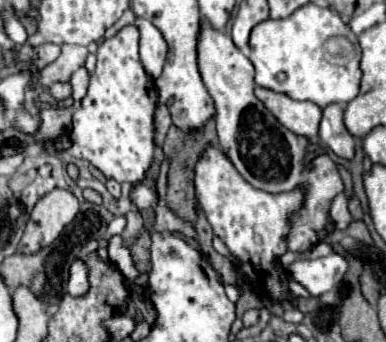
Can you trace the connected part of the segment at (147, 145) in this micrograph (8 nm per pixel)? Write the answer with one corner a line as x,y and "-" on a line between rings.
128,25
112,39
100,43
88,95
72,117
72,149
68,155
90,161
108,179
116,179
118,183
142,181
154,161
154,113
158,107
158,91
140,61
138,41
138,27

